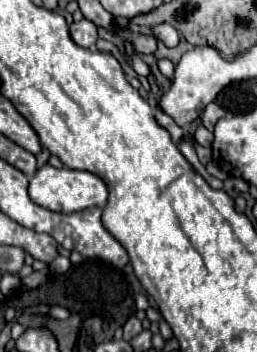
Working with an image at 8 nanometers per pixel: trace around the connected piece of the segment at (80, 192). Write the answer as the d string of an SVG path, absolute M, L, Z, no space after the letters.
M44 165L36 171L36 175L30 179L28 193L36 205L56 213L76 213L88 207L104 207L108 201L108 187L98 175L90 171L68 169L68 167L56 169L52 165Z

